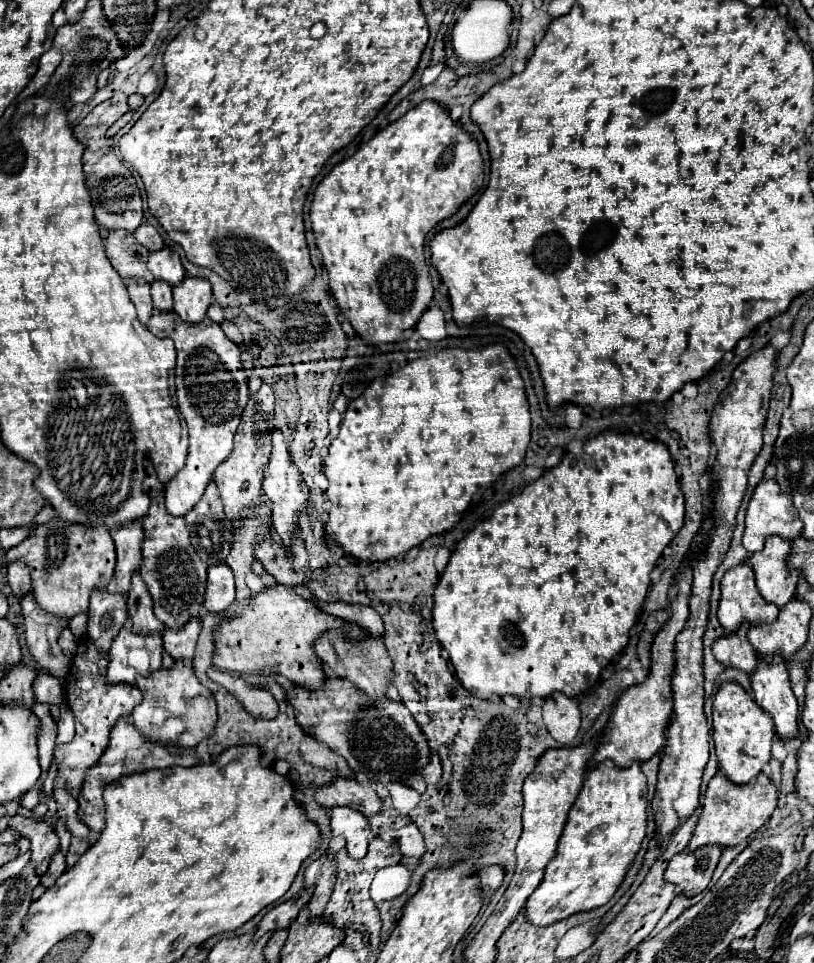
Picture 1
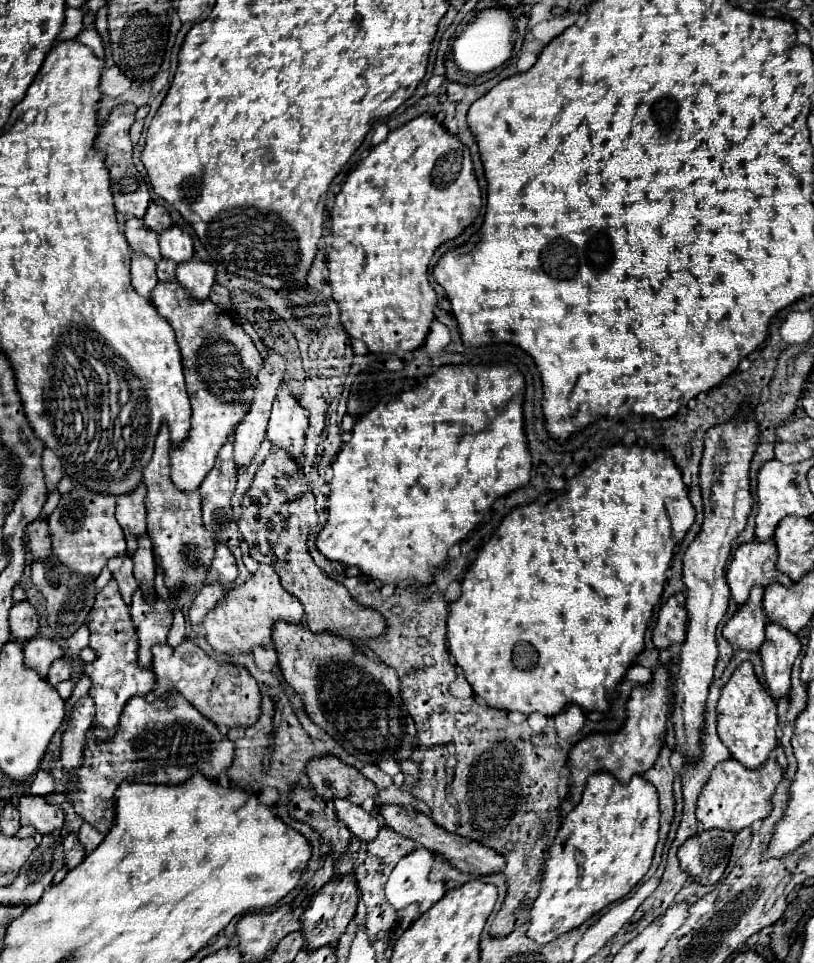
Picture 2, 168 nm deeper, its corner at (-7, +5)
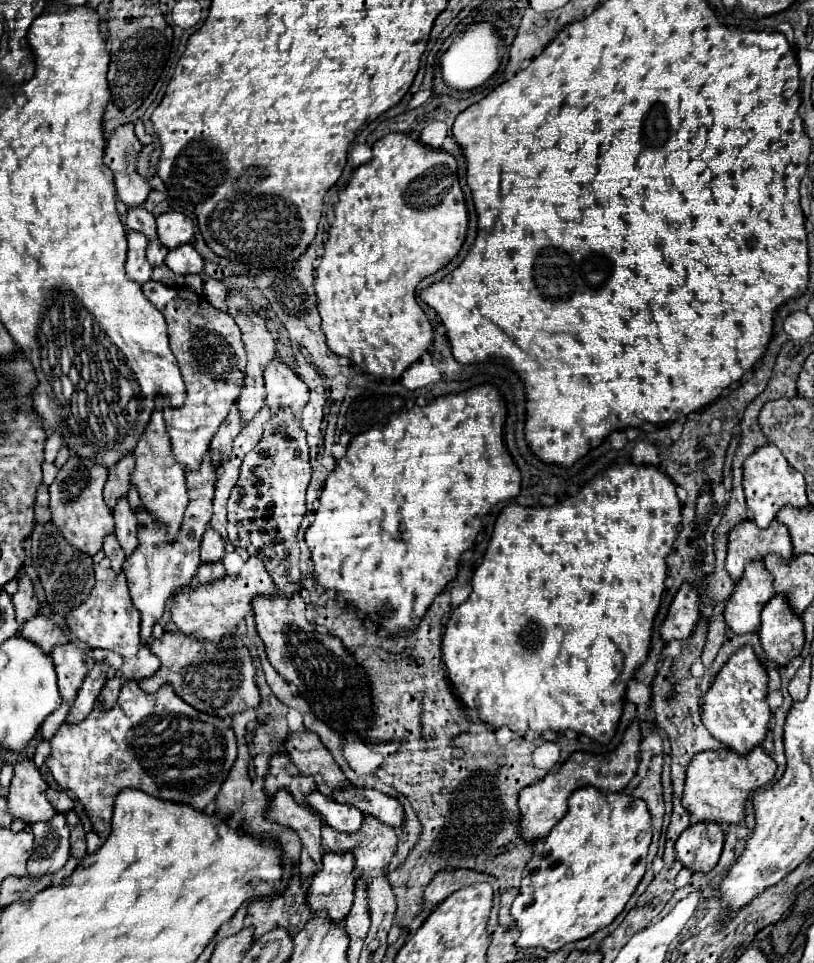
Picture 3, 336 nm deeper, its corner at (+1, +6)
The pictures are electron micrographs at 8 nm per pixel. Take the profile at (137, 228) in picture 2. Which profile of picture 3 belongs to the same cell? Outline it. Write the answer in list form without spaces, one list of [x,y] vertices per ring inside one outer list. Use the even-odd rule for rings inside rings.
[[[142,206],[130,208],[126,216],[126,228],[134,228],[142,232],[148,240],[154,240],[156,238],[156,216]]]

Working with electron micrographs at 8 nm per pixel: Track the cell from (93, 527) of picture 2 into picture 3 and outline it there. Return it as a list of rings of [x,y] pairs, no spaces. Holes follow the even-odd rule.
[[[72,454],[66,460],[66,464],[60,468],[54,482],[50,484],[52,522],[72,546],[76,546],[88,556],[94,556],[102,548],[102,538],[114,532],[112,510],[104,504],[102,498],[104,484],[106,484],[106,468],[100,468],[100,464],[96,464],[94,460],[76,454]]]

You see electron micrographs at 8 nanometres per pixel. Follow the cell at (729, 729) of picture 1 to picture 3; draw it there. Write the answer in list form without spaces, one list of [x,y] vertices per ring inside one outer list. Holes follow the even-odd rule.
[[[744,646],[740,652],[734,652],[726,666],[716,674],[716,680],[712,680],[708,692],[702,696],[702,708],[700,716],[708,732],[718,738],[722,744],[726,744],[730,750],[744,754],[752,748],[760,746],[766,730],[768,720],[772,716],[770,706],[766,702],[768,696],[768,672],[760,664],[754,648]]]

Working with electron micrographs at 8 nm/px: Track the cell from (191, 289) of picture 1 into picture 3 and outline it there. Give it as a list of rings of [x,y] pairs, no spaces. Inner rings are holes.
[[[182,244],[180,248],[174,248],[168,252],[166,264],[172,272],[186,276],[186,274],[198,274],[204,266],[204,260],[192,244]]]

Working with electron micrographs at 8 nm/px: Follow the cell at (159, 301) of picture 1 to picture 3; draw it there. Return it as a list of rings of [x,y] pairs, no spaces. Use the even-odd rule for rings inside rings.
[[[152,240],[148,242],[148,250],[146,250],[146,258],[152,266],[160,266],[164,264],[164,258],[166,258],[168,250],[164,248],[164,244],[160,244],[160,240]]]

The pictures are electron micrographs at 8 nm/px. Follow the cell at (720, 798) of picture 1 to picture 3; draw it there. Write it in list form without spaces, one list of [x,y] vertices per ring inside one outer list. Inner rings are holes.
[[[760,746],[748,754],[736,754],[732,750],[700,752],[686,768],[686,784],[682,806],[702,822],[738,824],[744,820],[744,806],[752,790],[758,784],[768,784],[774,778],[776,762]]]

